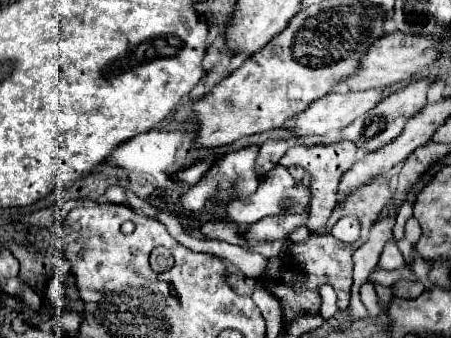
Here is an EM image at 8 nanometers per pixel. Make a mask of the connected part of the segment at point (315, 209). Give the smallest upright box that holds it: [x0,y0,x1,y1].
[279,141,359,235]

